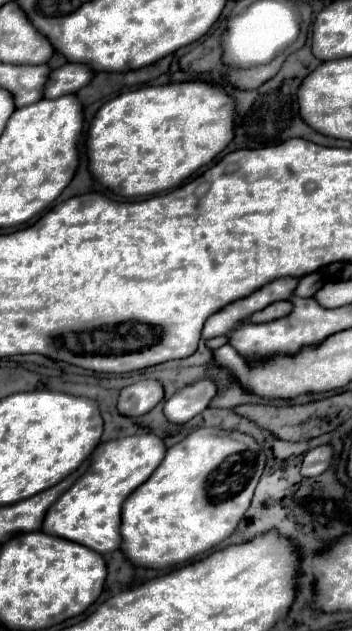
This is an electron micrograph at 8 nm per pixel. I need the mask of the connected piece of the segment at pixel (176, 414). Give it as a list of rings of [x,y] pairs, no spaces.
[[[202,377],[196,383],[178,389],[164,405],[164,415],[172,423],[186,423],[188,419],[202,413],[212,397],[218,393],[218,383],[212,377]]]

